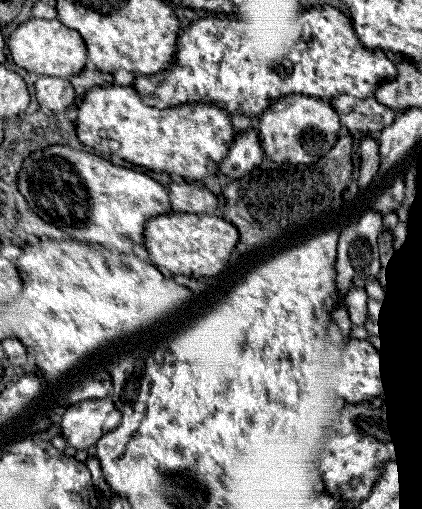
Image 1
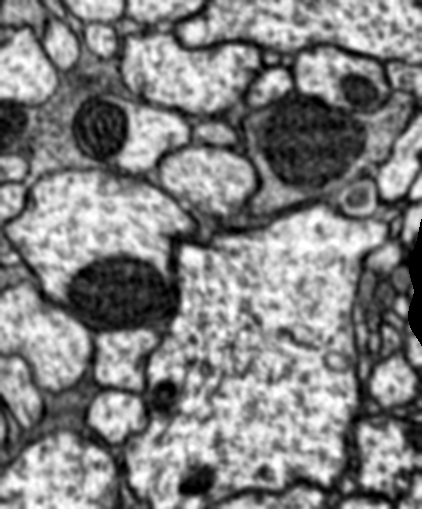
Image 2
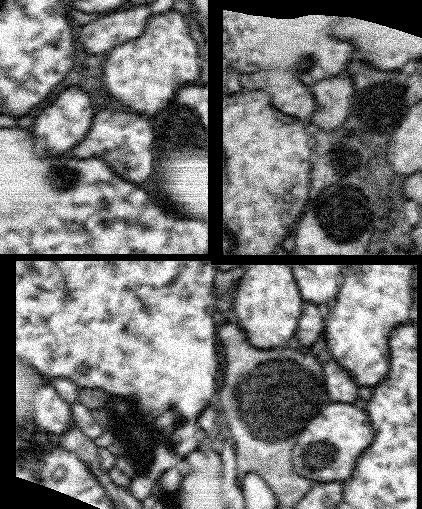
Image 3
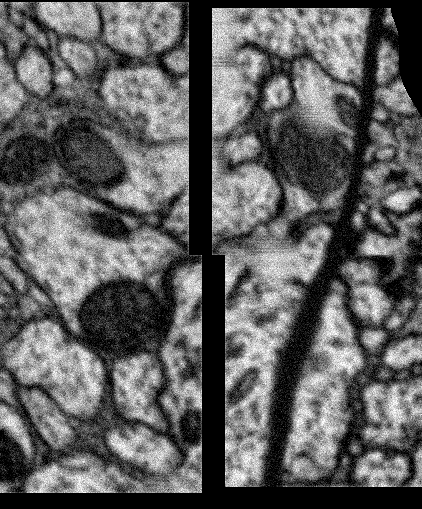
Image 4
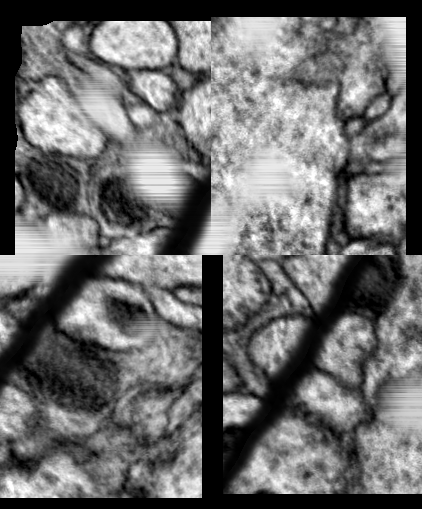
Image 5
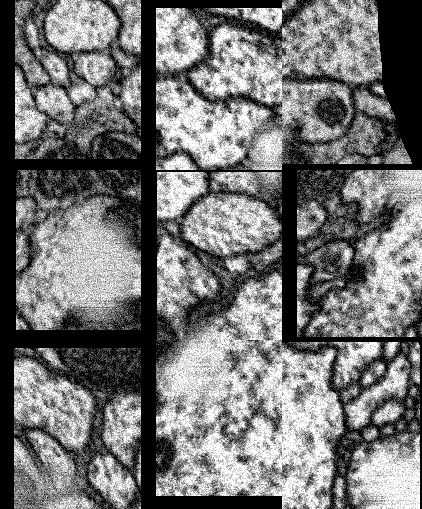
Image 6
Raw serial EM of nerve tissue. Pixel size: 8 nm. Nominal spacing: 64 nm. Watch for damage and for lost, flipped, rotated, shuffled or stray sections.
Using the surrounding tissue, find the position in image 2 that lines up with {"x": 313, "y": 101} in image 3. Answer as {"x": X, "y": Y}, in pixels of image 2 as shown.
{"x": 3, "y": 188}

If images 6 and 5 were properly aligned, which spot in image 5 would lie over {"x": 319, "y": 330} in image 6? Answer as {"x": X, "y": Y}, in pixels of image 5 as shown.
{"x": 306, "y": 72}

